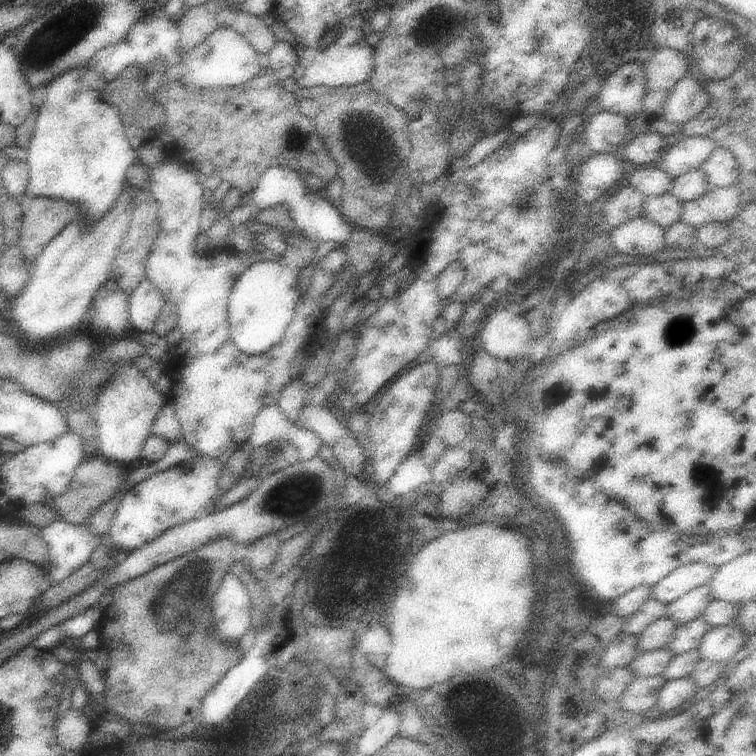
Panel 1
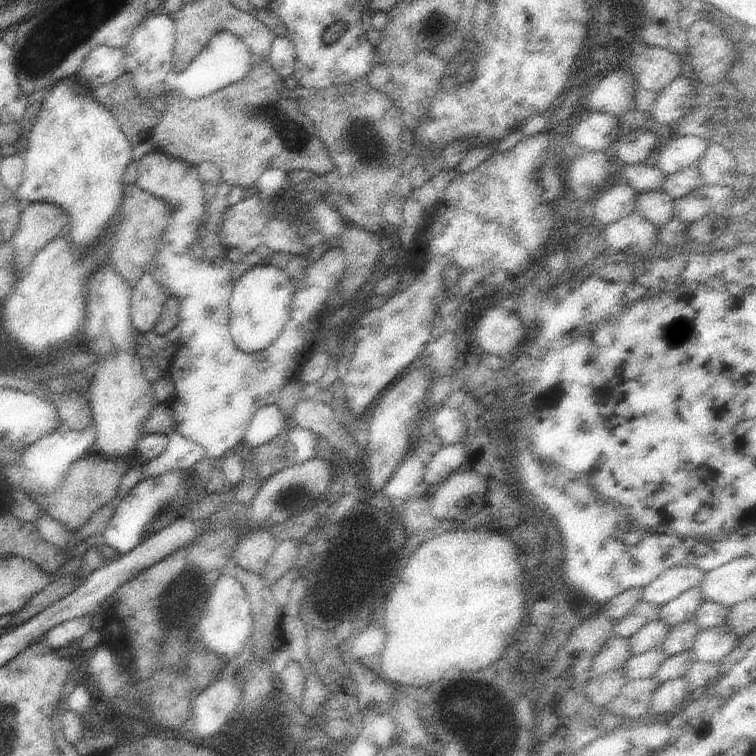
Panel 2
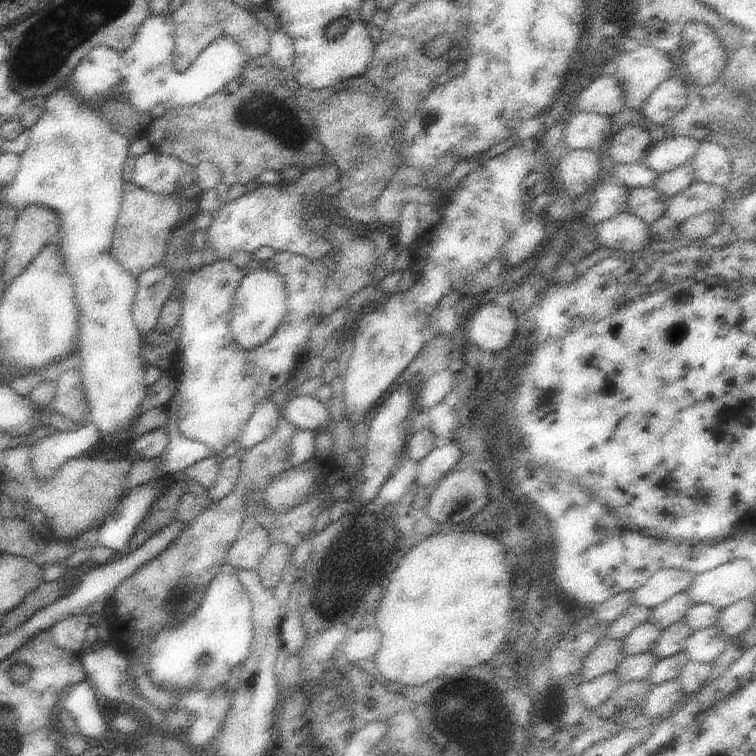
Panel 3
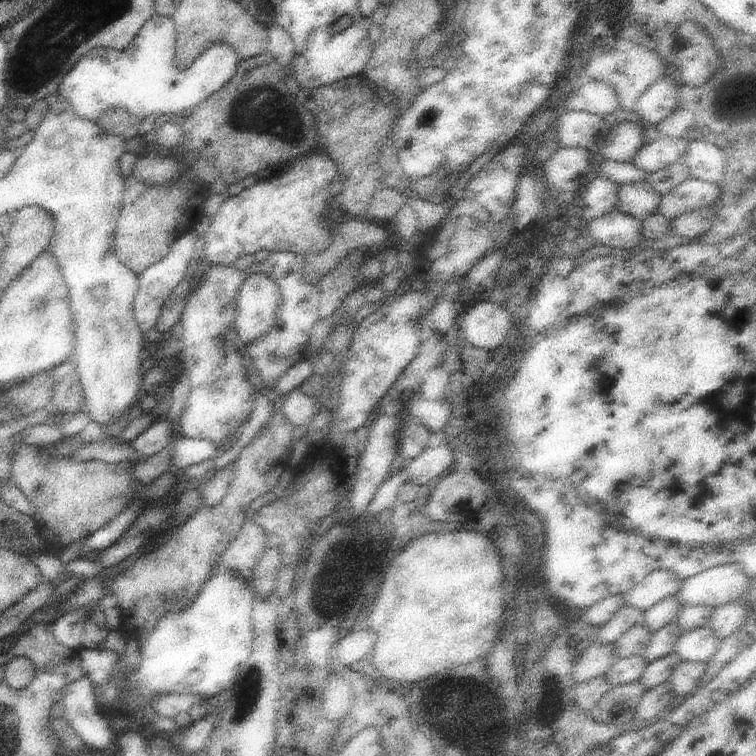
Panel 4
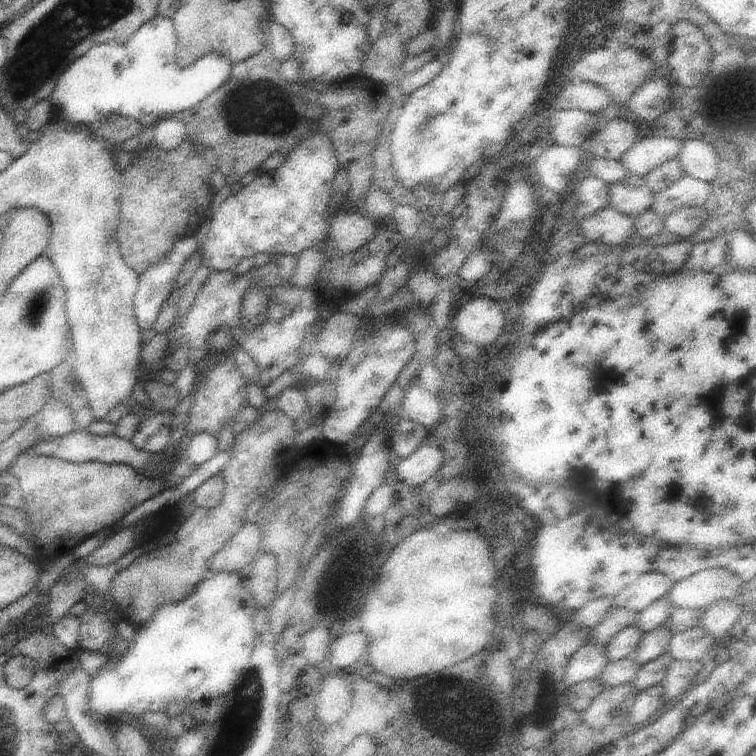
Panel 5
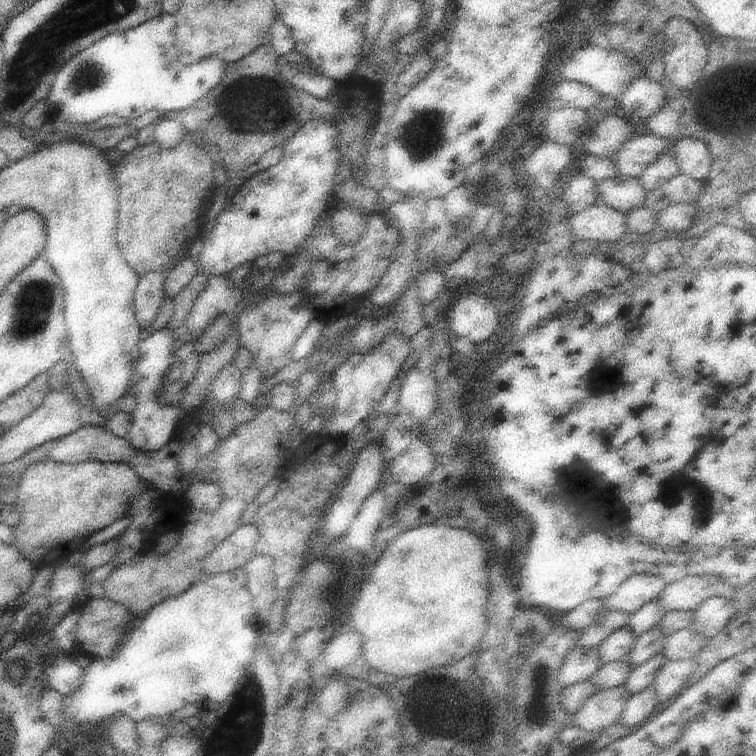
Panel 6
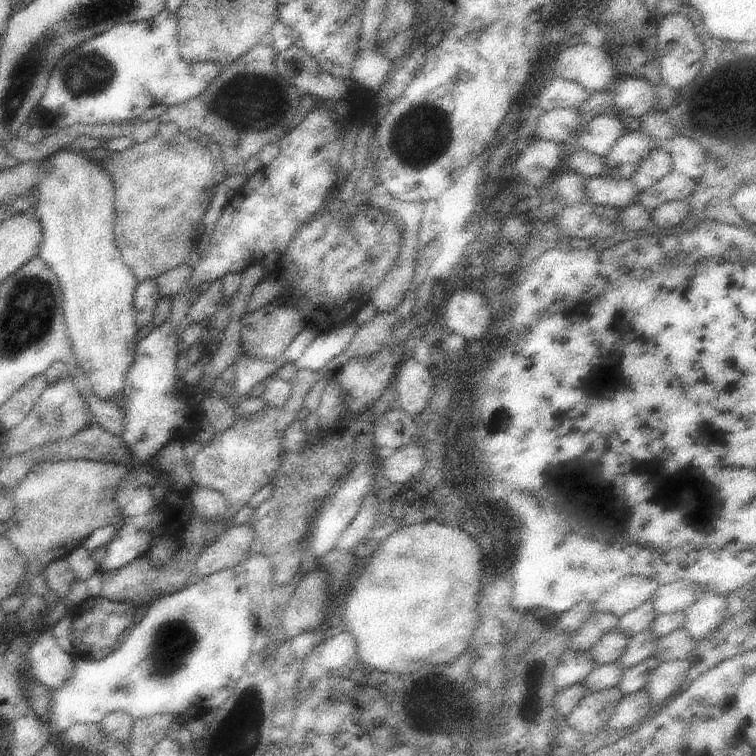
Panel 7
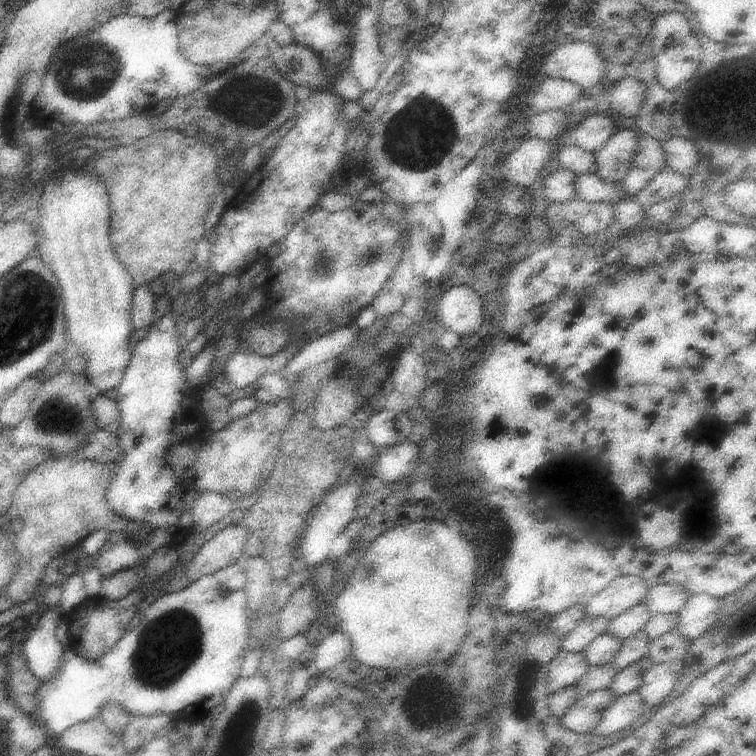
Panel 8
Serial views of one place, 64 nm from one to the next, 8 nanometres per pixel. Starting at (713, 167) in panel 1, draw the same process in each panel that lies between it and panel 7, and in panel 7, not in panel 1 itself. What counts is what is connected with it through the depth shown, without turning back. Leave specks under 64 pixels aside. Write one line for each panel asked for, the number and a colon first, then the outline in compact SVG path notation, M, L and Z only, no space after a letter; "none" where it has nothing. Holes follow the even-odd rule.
2: M709 142L709 148L697 168L699 168L703 180L707 182L707 186L733 188L733 184L735 184L737 162L735 162L733 154L729 150L725 150L721 144Z
3: M699 140L699 150L693 158L695 176L699 182L705 182L709 186L721 186L727 188L731 182L731 158L725 148L719 144L711 144L707 140Z
4: M691 138L691 144L685 156L685 164L689 166L691 178L705 180L705 182L719 186L725 178L727 158L719 146L711 142L703 142L699 138Z
5: M683 140L679 160L681 160L687 176L691 176L695 180L711 184L719 174L721 156L705 140Z
6: M679 138L673 142L675 146L671 148L671 154L675 156L681 174L705 182L711 174L713 158L711 158L711 148L705 146L705 142L691 140L691 138Z
7: M671 138L661 144L673 160L673 172L685 174L691 180L701 180L707 164L707 152L691 138Z

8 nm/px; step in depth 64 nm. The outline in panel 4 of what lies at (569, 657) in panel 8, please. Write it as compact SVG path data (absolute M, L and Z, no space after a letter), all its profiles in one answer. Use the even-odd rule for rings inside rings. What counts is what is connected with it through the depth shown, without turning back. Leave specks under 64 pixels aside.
M597 640L577 658L575 668L573 668L573 680L579 682L589 682L593 678L603 678L609 668L619 660L619 656L613 650L613 642L609 644L599 644Z

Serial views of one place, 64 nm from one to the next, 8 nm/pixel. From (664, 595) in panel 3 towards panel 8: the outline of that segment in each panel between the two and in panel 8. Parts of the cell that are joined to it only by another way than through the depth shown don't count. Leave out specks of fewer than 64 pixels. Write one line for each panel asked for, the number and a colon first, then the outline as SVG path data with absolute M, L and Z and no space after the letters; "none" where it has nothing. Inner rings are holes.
4: M655 570L641 584L635 584L631 590L623 594L625 606L635 606L647 612L651 606L659 604L661 600L677 596L683 582L685 578L681 578L679 574L673 574L669 570Z
5: M649 572L639 576L631 586L623 588L621 594L611 598L615 608L629 608L637 614L641 614L649 604L659 602L661 598L667 598L675 582L661 572Z
6: M645 574L631 576L619 586L617 592L613 592L609 598L603 600L605 610L635 614L637 610L641 610L643 604L659 600L665 588L667 582L661 576L645 576Z
7: M625 576L611 592L593 602L593 610L599 614L615 614L621 618L623 614L639 608L643 602L649 602L657 588L659 584L649 578Z
8: M637 576L615 578L609 586L605 586L585 604L587 616L601 616L615 620L619 614L645 602L647 594L649 594L649 586L643 578Z

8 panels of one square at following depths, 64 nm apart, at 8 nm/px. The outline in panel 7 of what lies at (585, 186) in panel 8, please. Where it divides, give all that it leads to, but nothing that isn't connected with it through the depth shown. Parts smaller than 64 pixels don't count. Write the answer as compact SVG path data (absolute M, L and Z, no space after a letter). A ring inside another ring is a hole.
M587 178L585 182L589 198L593 204L611 206L617 210L623 210L629 204L637 204L641 200L641 190L637 190L637 184L633 178L629 180L615 180L615 178Z

